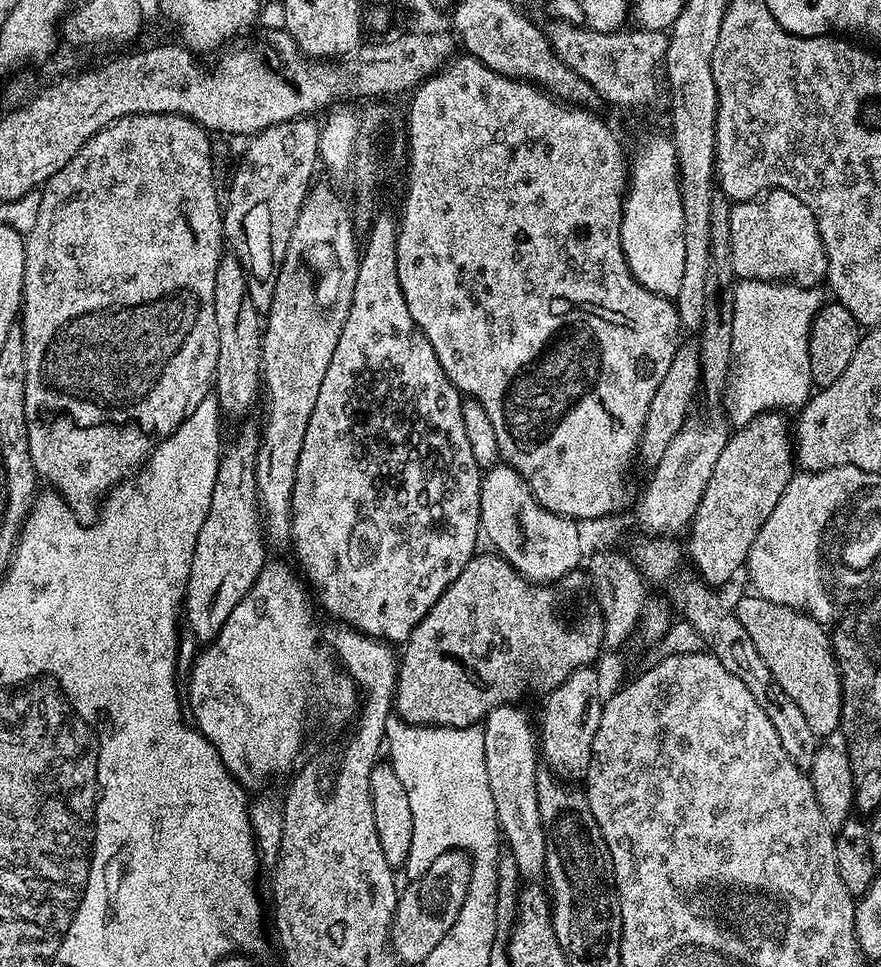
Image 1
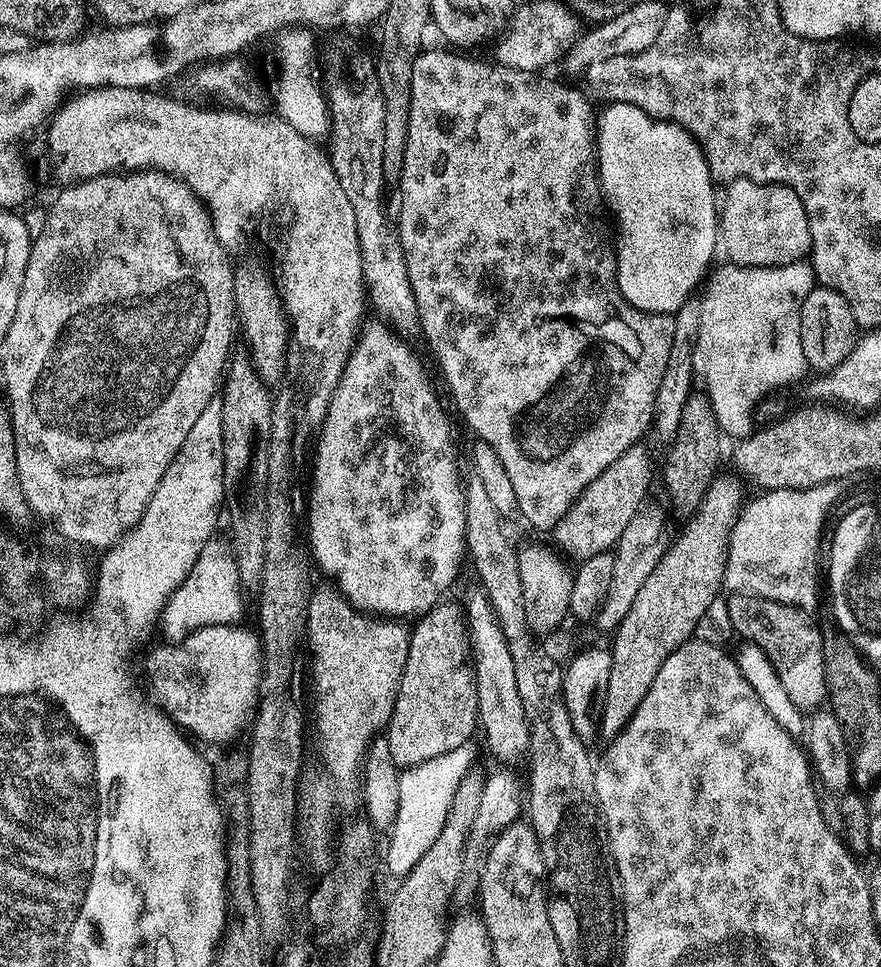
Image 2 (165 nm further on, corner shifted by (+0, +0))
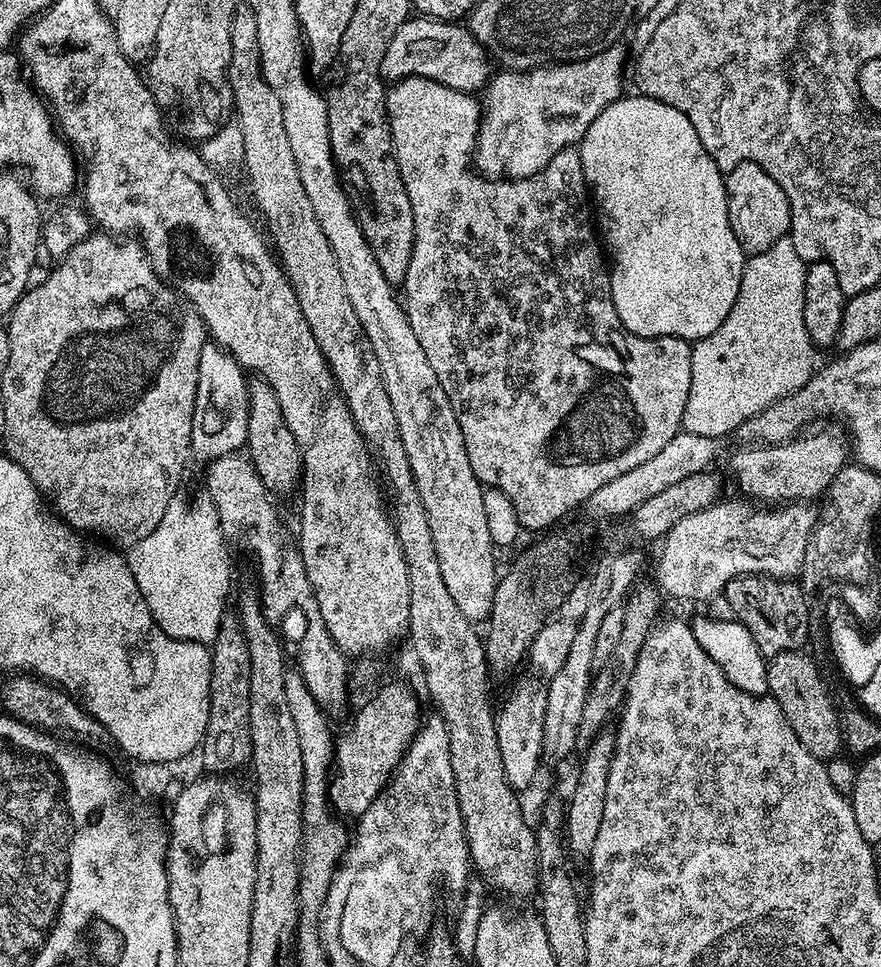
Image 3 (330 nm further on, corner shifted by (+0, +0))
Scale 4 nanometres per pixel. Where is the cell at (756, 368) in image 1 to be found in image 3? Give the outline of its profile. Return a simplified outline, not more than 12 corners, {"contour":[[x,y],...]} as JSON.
{"contour":[[745,259],[692,344],[683,431],[735,433],[814,375],[808,264]]}

